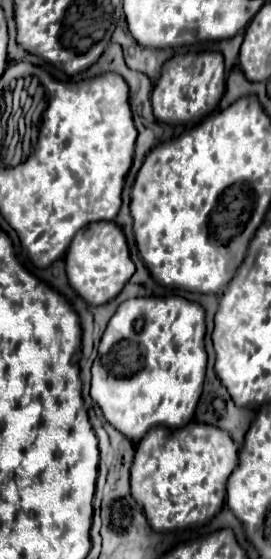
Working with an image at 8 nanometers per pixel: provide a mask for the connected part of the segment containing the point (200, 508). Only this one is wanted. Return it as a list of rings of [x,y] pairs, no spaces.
[[[190,421],[184,427],[152,427],[138,443],[134,463],[130,471],[132,497],[142,505],[146,519],[154,531],[182,529],[196,523],[210,521],[222,507],[226,495],[226,481],[238,465],[238,447],[230,439],[230,433],[208,423]]]

